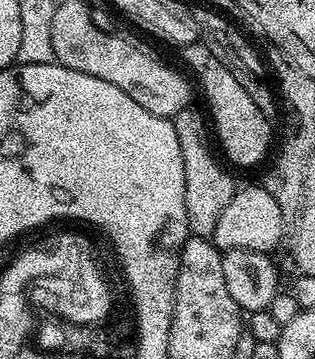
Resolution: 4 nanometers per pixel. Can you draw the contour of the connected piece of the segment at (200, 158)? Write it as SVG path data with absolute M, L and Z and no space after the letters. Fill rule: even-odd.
M195 106L183 108L177 116L171 117L174 130L178 130L178 146L182 146L182 170L186 170L186 222L191 235L210 238L214 234L214 226L218 226L218 218L222 218L222 210L236 193L237 181L232 181L229 169L218 159L217 153L208 149L204 141L206 132L206 116Z

